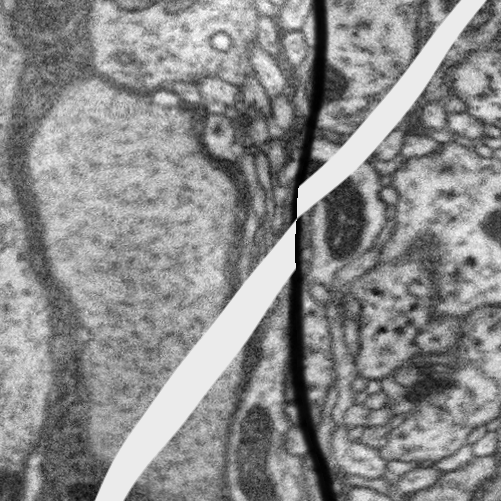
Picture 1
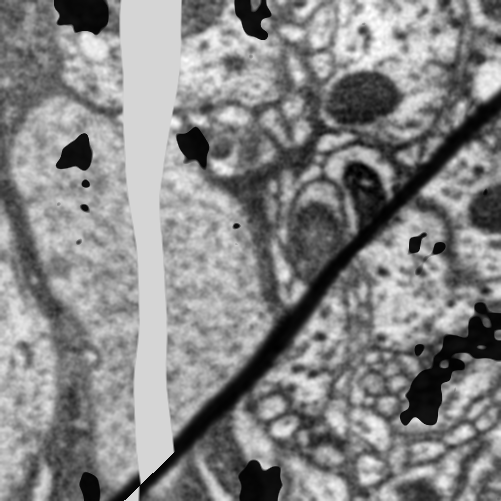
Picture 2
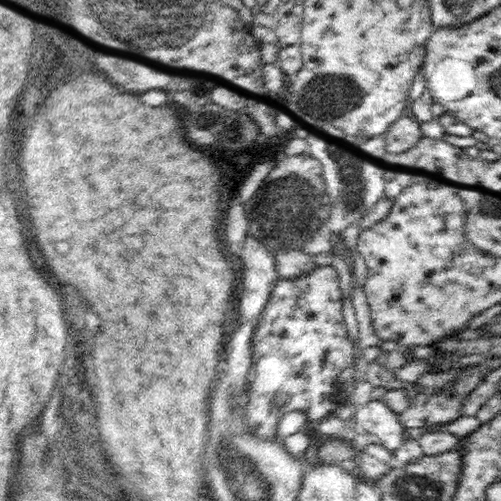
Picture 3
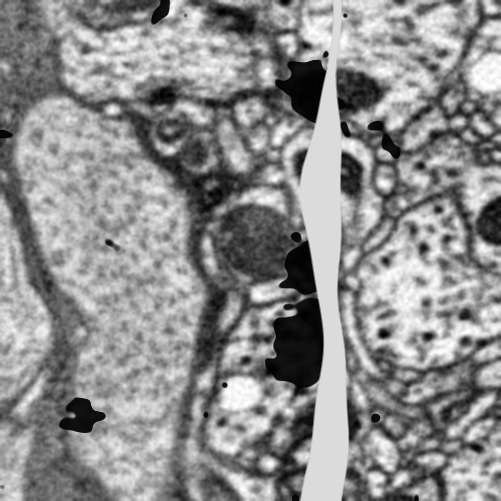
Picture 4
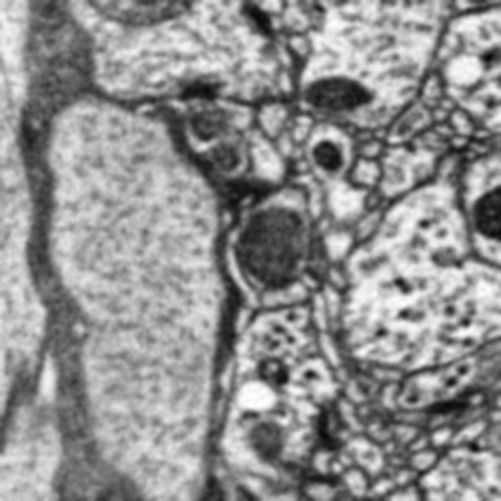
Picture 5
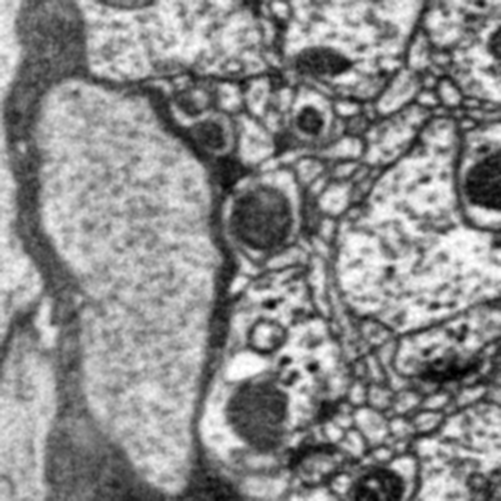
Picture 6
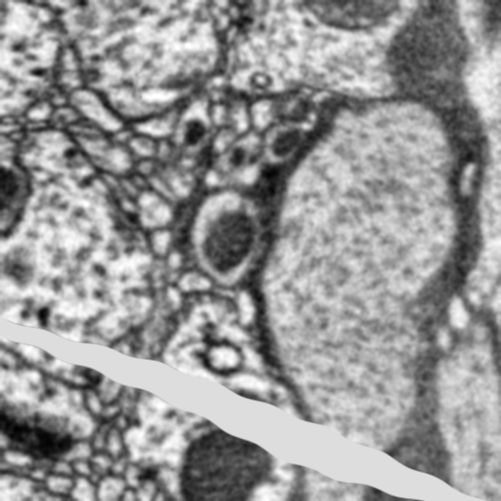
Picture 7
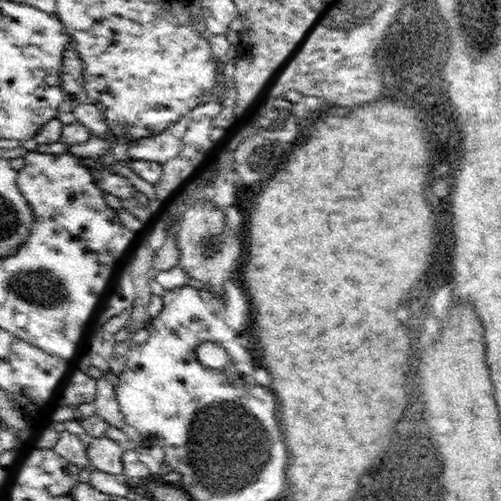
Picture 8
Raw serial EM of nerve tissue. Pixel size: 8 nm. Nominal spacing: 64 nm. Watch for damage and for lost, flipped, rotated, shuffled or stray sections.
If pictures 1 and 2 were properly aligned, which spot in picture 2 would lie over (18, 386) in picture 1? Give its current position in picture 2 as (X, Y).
(25, 412)

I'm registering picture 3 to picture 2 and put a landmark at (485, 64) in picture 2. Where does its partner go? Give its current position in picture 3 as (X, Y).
(444, 65)

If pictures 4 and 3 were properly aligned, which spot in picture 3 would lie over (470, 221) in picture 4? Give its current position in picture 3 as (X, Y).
(472, 197)

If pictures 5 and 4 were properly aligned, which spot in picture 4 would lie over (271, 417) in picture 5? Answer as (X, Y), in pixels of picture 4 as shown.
(251, 414)

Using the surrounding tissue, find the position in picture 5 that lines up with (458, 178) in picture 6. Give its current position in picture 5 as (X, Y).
(470, 207)

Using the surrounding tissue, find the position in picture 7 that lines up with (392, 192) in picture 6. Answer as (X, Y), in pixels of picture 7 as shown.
(97, 204)

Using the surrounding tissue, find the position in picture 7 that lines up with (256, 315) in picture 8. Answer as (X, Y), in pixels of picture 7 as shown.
(263, 316)

